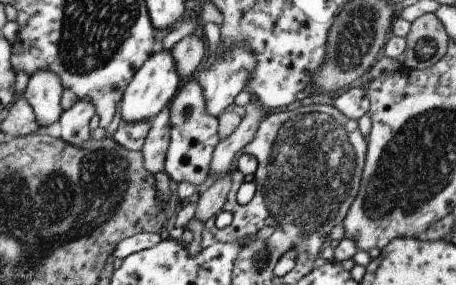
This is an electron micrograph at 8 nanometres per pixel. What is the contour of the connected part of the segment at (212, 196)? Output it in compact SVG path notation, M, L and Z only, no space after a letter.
M231 173L213 181L206 191L199 192L196 199L196 208L193 219L207 222L212 216L216 216L227 202L232 191L234 178Z

